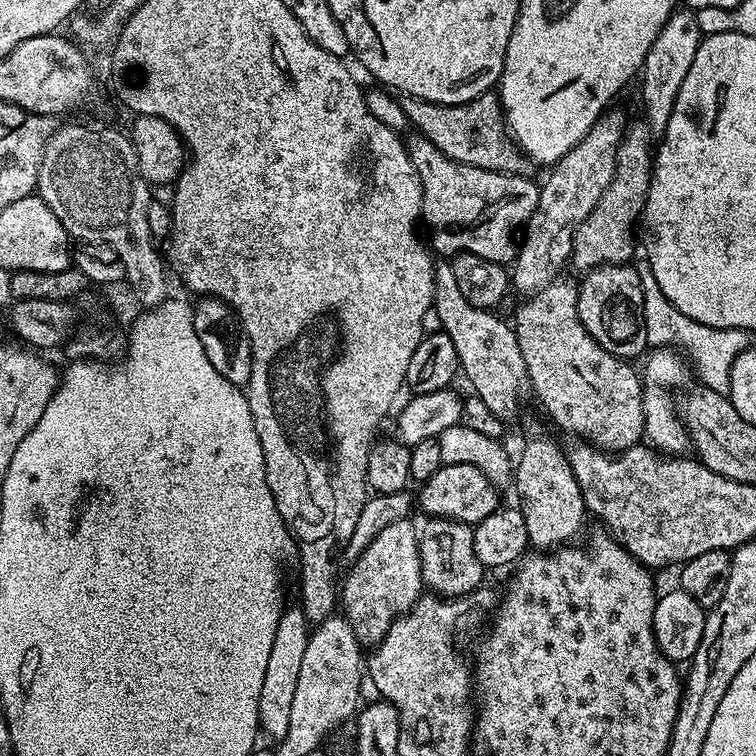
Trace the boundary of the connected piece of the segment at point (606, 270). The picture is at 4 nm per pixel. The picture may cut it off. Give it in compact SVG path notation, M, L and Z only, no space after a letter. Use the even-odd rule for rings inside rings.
M631 263L603 264L583 273L579 281L578 318L582 326L610 354L621 358L643 357L649 347L644 321L644 299L642 298L642 278L638 278Z

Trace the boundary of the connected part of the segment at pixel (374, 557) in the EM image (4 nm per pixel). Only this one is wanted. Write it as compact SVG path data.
M405 518L386 526L386 530L382 530L382 534L375 536L370 546L366 546L366 550L362 550L358 562L354 562L351 568L347 569L345 576L348 577L345 580L343 577L342 615L350 622L361 645L379 644L380 639L388 633L397 616L402 616L405 612L410 611L412 604L422 595L424 579L420 569L420 538L417 525L412 525L410 521L411 519Z

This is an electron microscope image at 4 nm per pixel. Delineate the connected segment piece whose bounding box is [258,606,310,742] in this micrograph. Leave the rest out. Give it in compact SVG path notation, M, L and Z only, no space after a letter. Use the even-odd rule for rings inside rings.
M289 607L280 616L278 631L274 634L274 643L270 645L270 658L266 662L266 675L262 677L262 694L258 694L258 718L261 733L269 736L272 742L286 738L290 723L290 705L294 699L294 690L298 687L298 673L302 666L302 654L306 654L306 642L310 635L310 625L304 616L303 608Z

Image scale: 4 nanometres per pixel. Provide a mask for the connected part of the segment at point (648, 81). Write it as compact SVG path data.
M677 10L672 17L658 30L658 38L654 38L654 46L644 59L644 66L638 73L640 80L640 100L644 103L643 123L653 133L663 133L670 122L670 114L674 114L674 98L678 98L678 90L682 90L682 82L690 65L694 63L694 54L698 54L698 46L702 35L696 21L696 13L692 10Z

